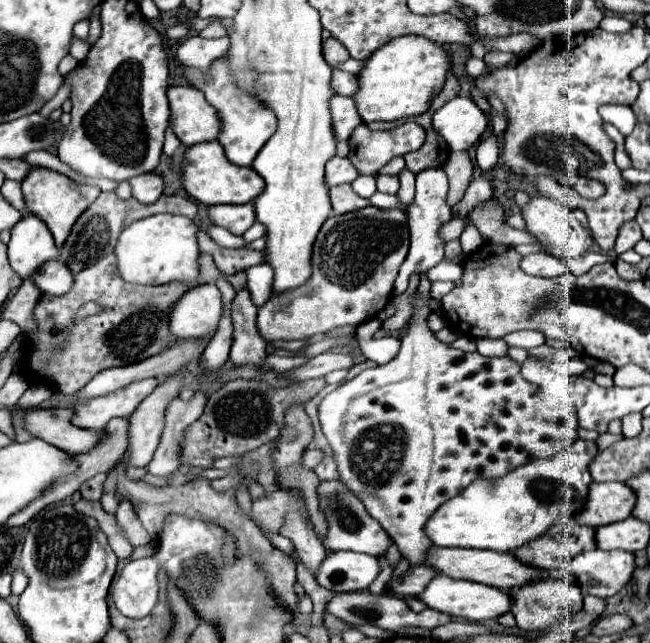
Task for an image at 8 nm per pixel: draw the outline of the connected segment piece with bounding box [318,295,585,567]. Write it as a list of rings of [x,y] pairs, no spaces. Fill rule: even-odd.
[[[414,295],[410,303],[414,323],[408,325],[398,355],[390,363],[366,369],[352,381],[338,385],[322,399],[318,417],[334,453],[340,481],[382,523],[402,557],[416,567],[426,563],[428,551],[434,545],[424,533],[424,525],[442,503],[456,497],[476,479],[498,479],[528,461],[554,457],[578,439],[574,383],[576,377],[585,376],[573,373],[572,348],[567,348],[560,350],[556,364],[550,365],[548,361],[548,381],[540,381],[538,385],[528,383],[520,375],[520,365],[508,355],[484,357],[476,351],[464,353],[438,341],[426,327],[428,301]]]

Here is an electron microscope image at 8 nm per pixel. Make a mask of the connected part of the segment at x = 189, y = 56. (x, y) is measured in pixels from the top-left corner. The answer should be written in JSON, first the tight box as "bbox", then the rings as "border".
{"bbox":[178,36,230,73],"border":[[[228,36],[218,39],[204,39],[204,37],[186,37],[182,39],[178,47],[178,59],[184,65],[198,67],[202,73],[216,61],[223,57],[230,48],[230,39]]]}

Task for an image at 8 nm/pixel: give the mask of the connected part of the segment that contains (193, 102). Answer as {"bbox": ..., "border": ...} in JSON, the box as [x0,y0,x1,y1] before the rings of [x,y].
{"bbox":[168,85,222,147],"border":[[[190,85],[170,87],[168,101],[174,115],[174,133],[186,147],[218,139],[222,131],[220,115],[200,89]]]}

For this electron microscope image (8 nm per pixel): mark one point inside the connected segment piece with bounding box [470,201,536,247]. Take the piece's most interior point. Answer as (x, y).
(489, 221)

